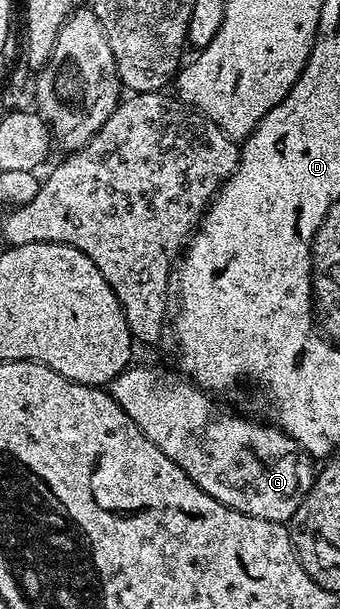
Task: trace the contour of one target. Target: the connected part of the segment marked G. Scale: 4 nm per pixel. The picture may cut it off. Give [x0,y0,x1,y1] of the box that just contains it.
[107,365,315,523]

